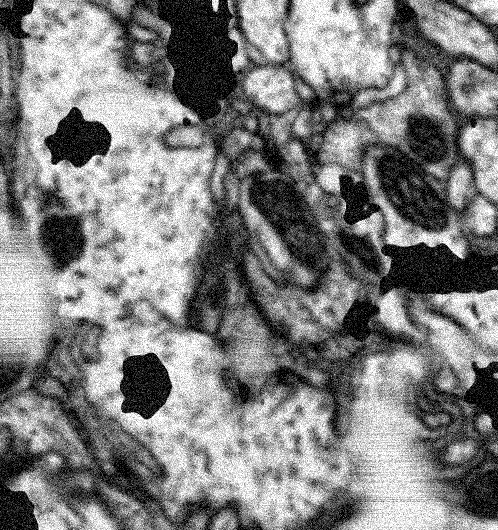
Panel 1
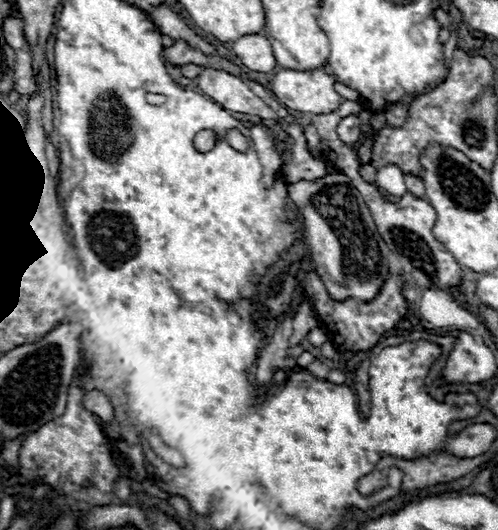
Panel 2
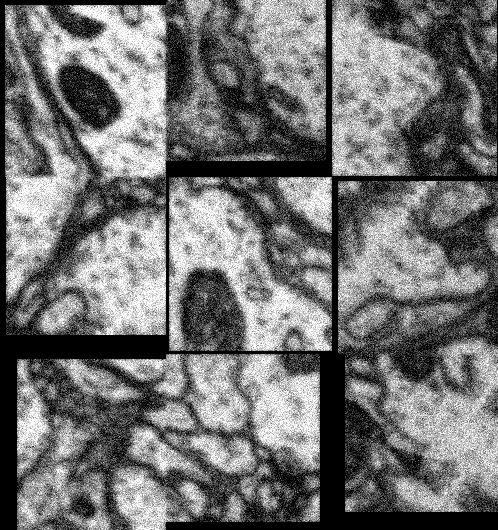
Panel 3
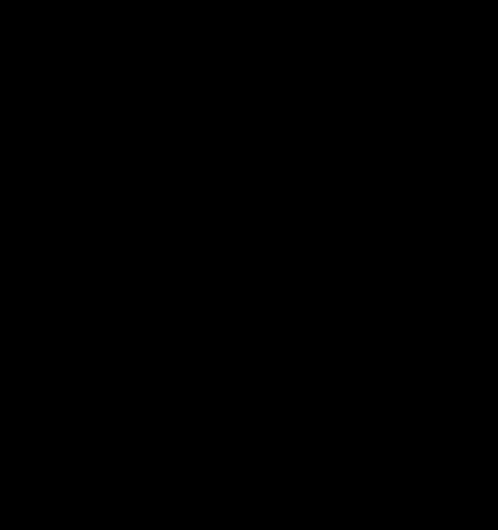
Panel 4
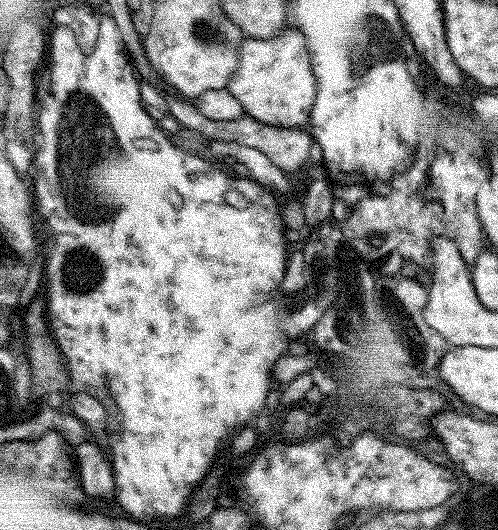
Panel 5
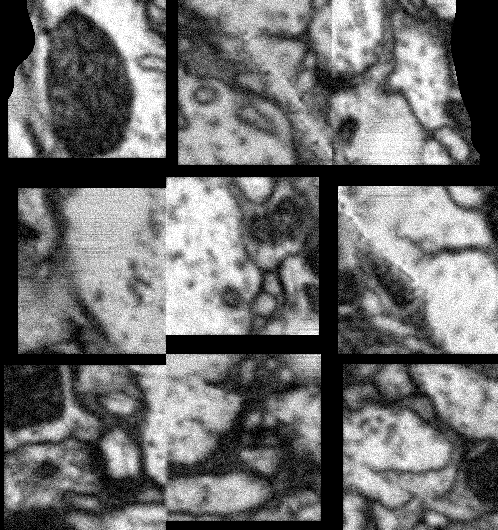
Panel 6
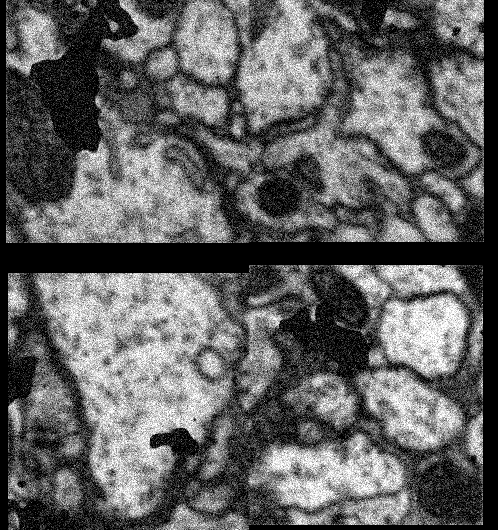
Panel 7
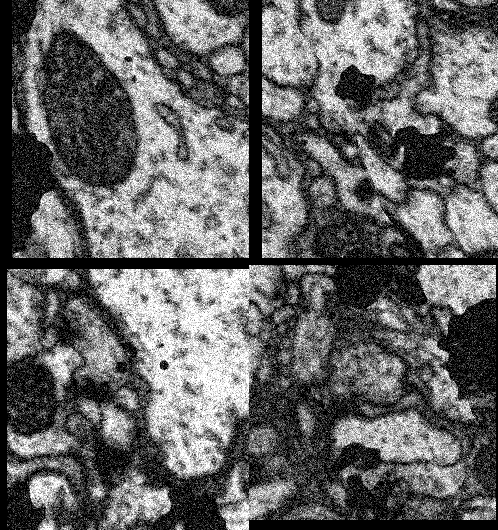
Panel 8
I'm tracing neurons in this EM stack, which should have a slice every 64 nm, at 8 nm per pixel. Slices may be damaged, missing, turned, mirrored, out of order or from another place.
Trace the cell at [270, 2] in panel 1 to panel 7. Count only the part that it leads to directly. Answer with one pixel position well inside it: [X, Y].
[207, 37]

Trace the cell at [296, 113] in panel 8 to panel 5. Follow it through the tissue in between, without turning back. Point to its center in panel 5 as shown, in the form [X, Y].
[290, 149]

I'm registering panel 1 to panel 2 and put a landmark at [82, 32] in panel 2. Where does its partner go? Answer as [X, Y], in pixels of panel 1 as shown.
[41, 27]

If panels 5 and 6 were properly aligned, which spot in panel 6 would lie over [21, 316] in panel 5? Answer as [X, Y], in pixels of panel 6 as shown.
[43, 286]

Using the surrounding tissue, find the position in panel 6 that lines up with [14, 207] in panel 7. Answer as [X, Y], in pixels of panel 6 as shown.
[62, 195]

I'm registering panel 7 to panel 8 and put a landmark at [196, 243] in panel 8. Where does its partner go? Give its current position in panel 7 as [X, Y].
[141, 293]

